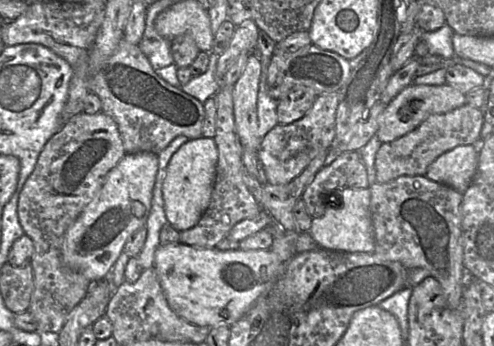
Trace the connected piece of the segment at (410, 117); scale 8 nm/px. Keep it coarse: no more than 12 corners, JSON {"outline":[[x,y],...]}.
{"outline":[[412,83],[387,104],[376,136],[394,141],[466,103],[447,83]]}

